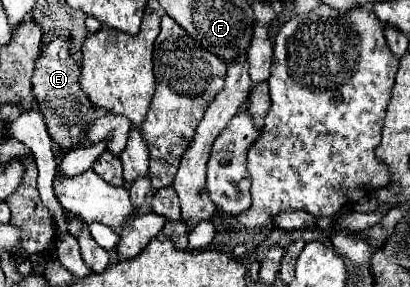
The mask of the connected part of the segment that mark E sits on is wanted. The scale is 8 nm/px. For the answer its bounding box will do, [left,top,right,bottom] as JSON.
[33,40,91,152]

